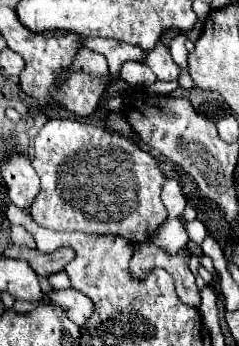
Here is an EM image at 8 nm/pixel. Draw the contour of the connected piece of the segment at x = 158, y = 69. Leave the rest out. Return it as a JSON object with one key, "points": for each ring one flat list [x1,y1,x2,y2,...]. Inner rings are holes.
{"points":[[157,41,157,45,145,53,141,63,147,65,157,75,157,79,177,79,179,77,179,69,173,63,169,49,163,41]]}

